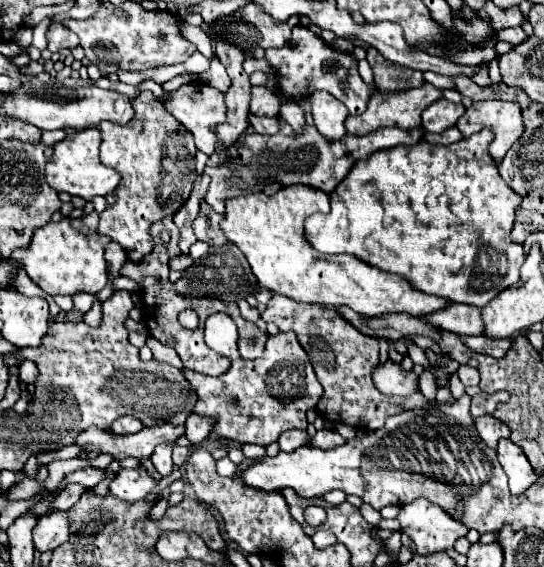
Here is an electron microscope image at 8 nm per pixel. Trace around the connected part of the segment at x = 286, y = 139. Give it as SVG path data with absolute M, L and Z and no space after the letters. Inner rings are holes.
M280 120L280 132L274 136L262 136L262 134L242 134L240 136L242 148L240 148L236 168L230 168L230 166L218 166L218 168L206 166L204 168L204 174L210 178L210 186L208 186L204 200L216 212L224 214L226 198L232 198L238 194L262 192L264 186L274 180L282 182L284 186L302 182L306 186L312 186L312 188L318 188L318 190L330 194L338 186L338 182L342 178L346 178L350 168L360 158L366 158L366 154L372 154L376 150L394 148L400 144L416 144L416 142L420 142L422 134L424 134L422 128L418 128L414 132L404 132L398 128L382 128L382 130L376 130L374 134L366 134L362 138L342 136L336 142L328 142L314 126L306 126L306 130L302 134L294 134L294 130L286 122Z

